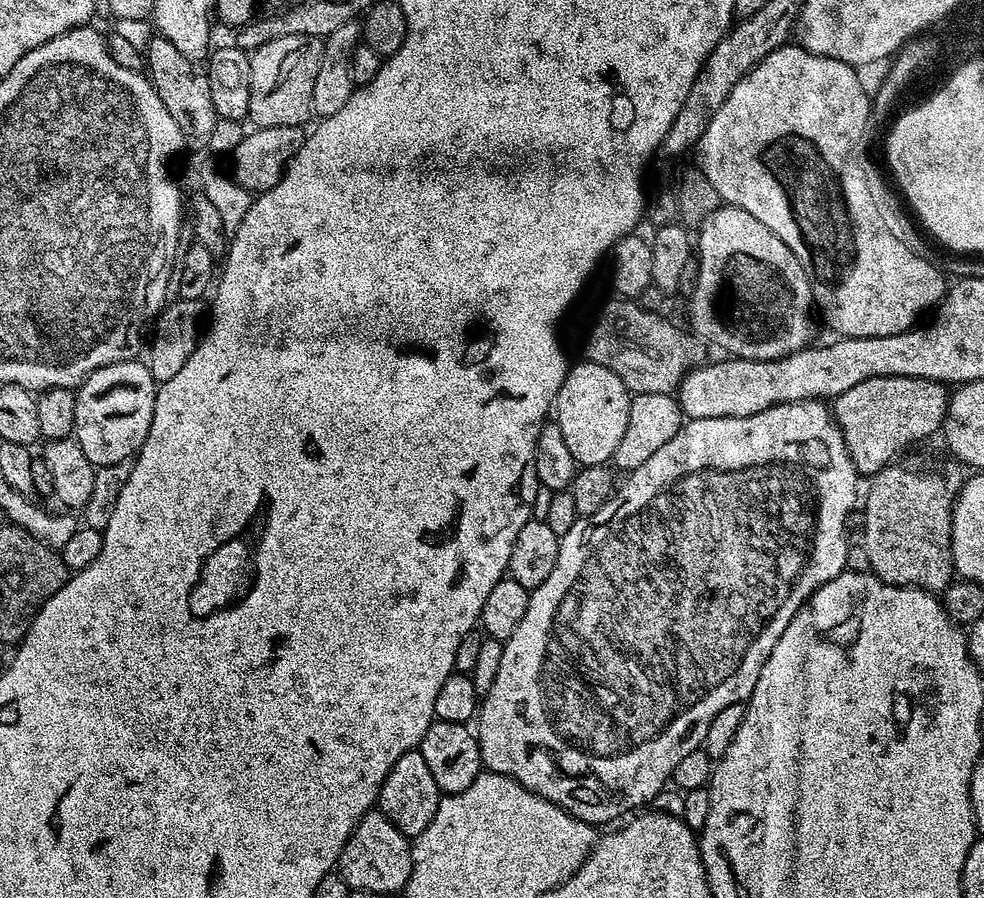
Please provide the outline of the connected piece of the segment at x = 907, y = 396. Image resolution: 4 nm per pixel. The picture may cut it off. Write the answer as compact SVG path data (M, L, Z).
M875 376L866 378L866 382L858 382L858 386L850 386L846 394L835 397L831 401L830 411L844 436L846 450L856 463L857 473L861 477L871 478L893 463L899 457L896 456L899 452L906 451L911 444L916 444L919 440L934 435L935 432L937 435L943 429L949 399L949 385L940 384L937 380L913 376Z

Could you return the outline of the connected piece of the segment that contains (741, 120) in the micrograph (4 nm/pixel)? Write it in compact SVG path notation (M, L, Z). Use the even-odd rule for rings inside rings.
M796 42L774 50L730 90L722 110L706 126L698 145L698 167L710 178L725 205L754 214L766 230L778 234L790 246L794 258L806 270L819 315L824 315L836 334L844 338L874 338L909 331L924 308L935 309L944 299L946 283L930 261L907 248L888 229L876 205L868 181L868 160L864 157L868 115L874 104L856 72L859 71L853 65L807 52Z

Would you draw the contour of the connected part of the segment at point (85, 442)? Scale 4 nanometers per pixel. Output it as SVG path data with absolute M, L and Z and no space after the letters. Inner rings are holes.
M139 359L103 364L78 385L75 389L74 438L92 464L113 464L135 457L146 442L146 434L150 434L157 387L147 363Z

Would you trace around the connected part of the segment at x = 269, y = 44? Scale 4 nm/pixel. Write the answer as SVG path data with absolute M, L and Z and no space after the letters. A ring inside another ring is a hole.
M286 34L285 37L266 41L251 53L250 106L247 119L253 120L256 128L298 128L307 125L308 116L313 115L314 78L318 78L323 49L324 40L319 36Z

